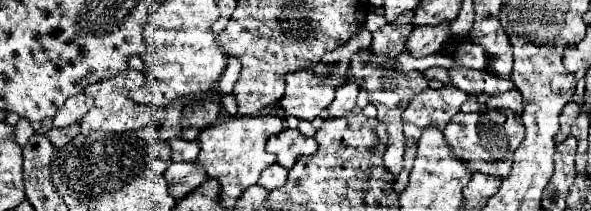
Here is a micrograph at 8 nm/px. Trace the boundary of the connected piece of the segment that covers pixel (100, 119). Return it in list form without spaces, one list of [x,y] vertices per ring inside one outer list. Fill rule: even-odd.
[[[132,55],[128,59],[128,68],[130,69],[126,69],[124,73],[120,73],[120,75],[116,75],[112,79],[88,85],[84,89],[86,95],[94,97],[94,107],[80,121],[84,135],[90,135],[94,131],[106,131],[106,133],[136,131],[136,129],[142,129],[146,125],[158,127],[164,121],[164,109],[154,109],[150,105],[136,105],[132,99],[128,99],[128,91],[136,89],[142,83],[142,73],[140,71],[144,73],[144,61],[142,61],[140,55]]]

